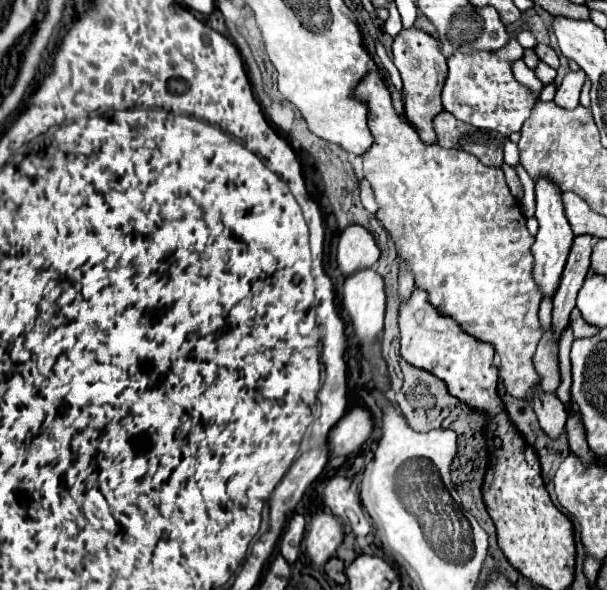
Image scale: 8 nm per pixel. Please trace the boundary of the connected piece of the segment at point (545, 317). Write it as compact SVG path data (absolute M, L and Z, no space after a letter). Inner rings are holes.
M546 296L540 302L540 322L542 322L544 330L548 330L552 326L552 300L548 300Z

